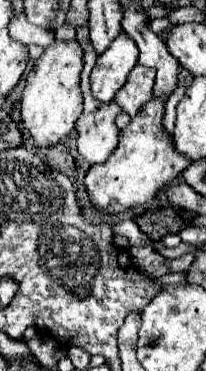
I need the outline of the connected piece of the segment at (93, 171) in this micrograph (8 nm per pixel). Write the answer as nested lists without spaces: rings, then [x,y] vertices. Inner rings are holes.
[[[151,98],[145,108],[141,108],[139,116],[133,116],[129,126],[121,130],[119,144],[113,154],[103,164],[93,164],[85,176],[85,188],[91,204],[99,212],[121,214],[139,204],[151,202],[157,192],[169,186],[177,174],[181,174],[189,162],[173,148],[171,138],[163,128],[163,112],[165,100]]]

